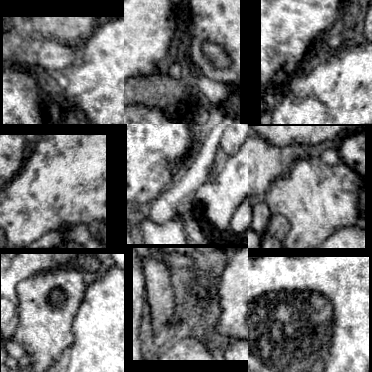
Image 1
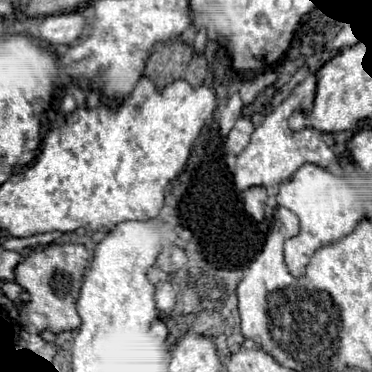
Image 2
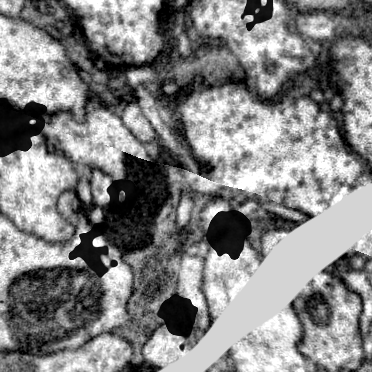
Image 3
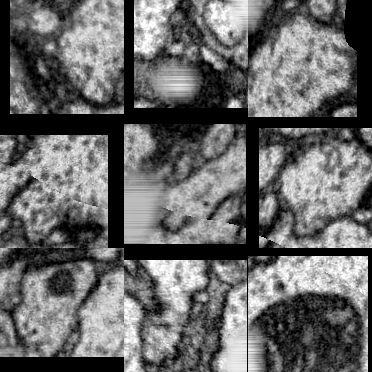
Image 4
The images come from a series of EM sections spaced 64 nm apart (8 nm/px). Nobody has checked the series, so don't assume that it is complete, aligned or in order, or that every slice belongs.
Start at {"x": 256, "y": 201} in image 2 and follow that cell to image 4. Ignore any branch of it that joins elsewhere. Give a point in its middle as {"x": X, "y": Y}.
{"x": 229, "y": 213}

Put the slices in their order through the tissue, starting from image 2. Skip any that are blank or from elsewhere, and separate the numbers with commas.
2, 3, 1, 4

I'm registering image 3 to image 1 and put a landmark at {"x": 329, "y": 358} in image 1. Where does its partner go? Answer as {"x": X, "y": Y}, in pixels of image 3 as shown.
{"x": 7, "y": 328}

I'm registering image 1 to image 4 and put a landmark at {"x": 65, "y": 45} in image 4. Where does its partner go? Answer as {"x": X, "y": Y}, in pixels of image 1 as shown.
{"x": 75, "y": 82}

